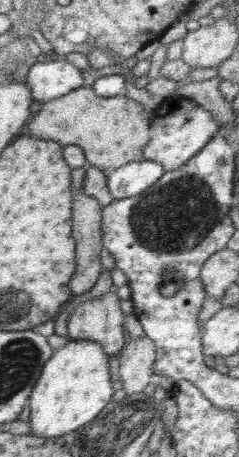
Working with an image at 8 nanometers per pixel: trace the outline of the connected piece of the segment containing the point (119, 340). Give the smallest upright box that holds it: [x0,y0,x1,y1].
[68,289,129,357]

